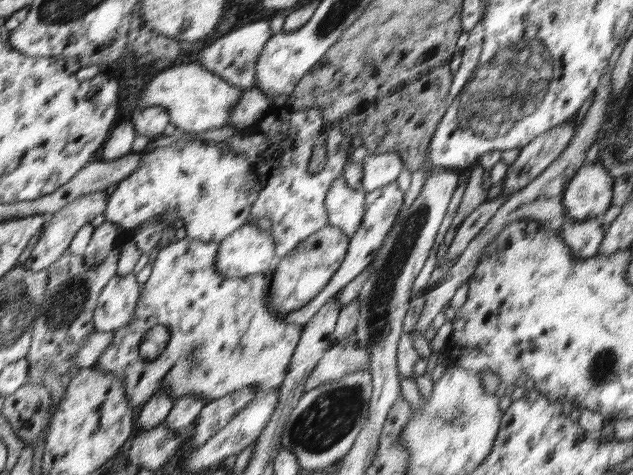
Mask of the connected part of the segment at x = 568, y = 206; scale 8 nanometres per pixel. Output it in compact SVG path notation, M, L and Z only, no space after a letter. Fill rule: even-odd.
M585 163L572 176L562 197L565 216L574 222L601 218L612 206L614 178L603 163Z

